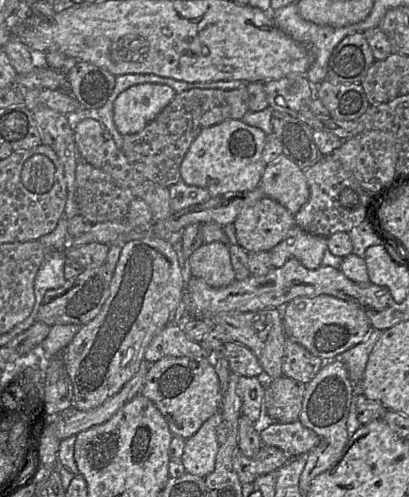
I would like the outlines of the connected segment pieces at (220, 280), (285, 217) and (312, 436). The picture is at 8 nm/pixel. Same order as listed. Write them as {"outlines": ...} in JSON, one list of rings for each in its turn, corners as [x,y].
{"outlines":[[[[214,241],[202,244],[187,259],[191,275],[214,288],[225,287],[235,279],[229,247]]],[[[269,197],[244,208],[233,222],[236,243],[247,252],[269,252],[295,225],[294,215]]],[[[301,422],[272,423],[260,433],[263,445],[284,451],[289,458],[307,454],[320,442],[319,436]]]]}

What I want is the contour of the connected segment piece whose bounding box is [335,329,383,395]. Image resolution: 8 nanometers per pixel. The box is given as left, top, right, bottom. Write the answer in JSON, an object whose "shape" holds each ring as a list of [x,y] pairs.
{"shape":[[[378,329],[369,330],[362,342],[360,342],[359,344],[355,345],[354,347],[348,349],[347,351],[335,357],[335,359],[338,359],[341,362],[343,362],[343,364],[348,370],[349,379],[351,380],[352,385],[353,385],[353,395],[354,395],[354,386],[360,388],[360,382],[364,374],[364,370],[368,361],[369,354],[372,348],[374,347],[376,341],[381,336],[382,332],[383,331],[378,330]]]}

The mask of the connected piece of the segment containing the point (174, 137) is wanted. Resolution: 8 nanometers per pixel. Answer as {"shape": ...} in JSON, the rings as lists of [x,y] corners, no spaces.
{"shape":[[[246,85],[234,90],[191,89],[178,93],[140,132],[123,135],[122,152],[146,179],[169,188],[180,179],[180,165],[191,143],[205,128],[228,119],[241,119],[248,111]]]}

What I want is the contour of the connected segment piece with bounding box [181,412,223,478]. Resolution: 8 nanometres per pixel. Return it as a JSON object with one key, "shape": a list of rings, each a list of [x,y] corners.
{"shape":[[[216,412],[185,441],[181,460],[187,473],[205,478],[214,471],[219,448],[216,427],[222,420],[220,412]]]}

